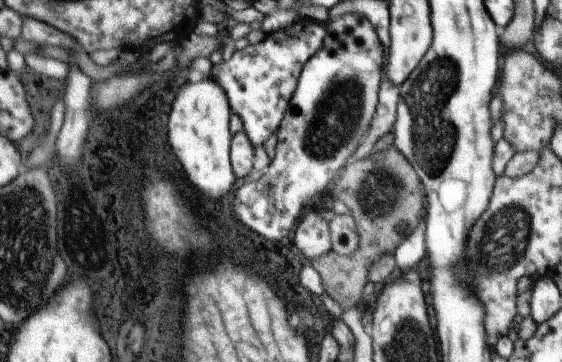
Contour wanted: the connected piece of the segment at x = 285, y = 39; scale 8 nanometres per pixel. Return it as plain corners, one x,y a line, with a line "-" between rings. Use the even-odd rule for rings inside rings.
304,18
286,30
266,34
266,38
256,46
236,50
230,60
212,66
208,78
216,80
226,90
230,108
240,116
242,128
254,148
264,144
264,140
282,122
288,102
298,88
298,78
304,64
324,46
322,36
324,28

